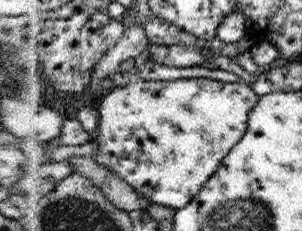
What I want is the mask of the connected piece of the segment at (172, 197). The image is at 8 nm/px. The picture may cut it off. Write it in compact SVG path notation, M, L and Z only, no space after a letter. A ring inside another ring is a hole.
M198 77L192 79L178 79L172 81L133 81L126 87L115 86L111 91L102 93L102 100L99 102L99 111L102 116L101 132L93 141L99 143L97 154L92 157L101 164L111 167L118 172L128 183L131 183L142 195L145 195L152 203L172 207L175 210L188 207L202 192L204 186L216 175L216 172L223 166L224 160L234 147L238 145L249 130L249 121L252 110L259 104L261 95L258 95L252 85L247 85L244 81L240 83L225 82L224 80Z

